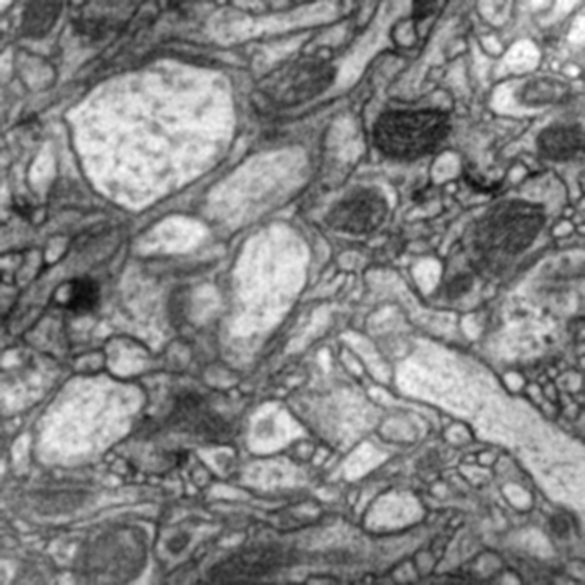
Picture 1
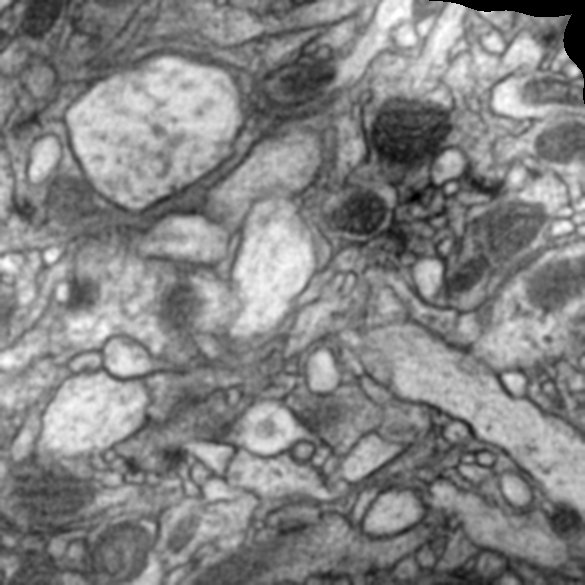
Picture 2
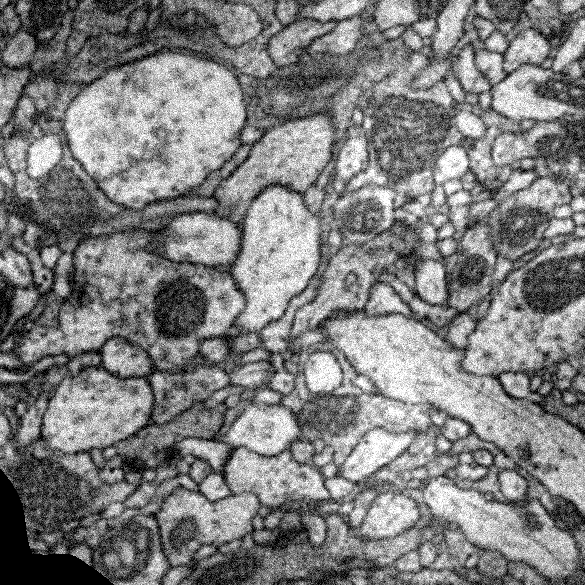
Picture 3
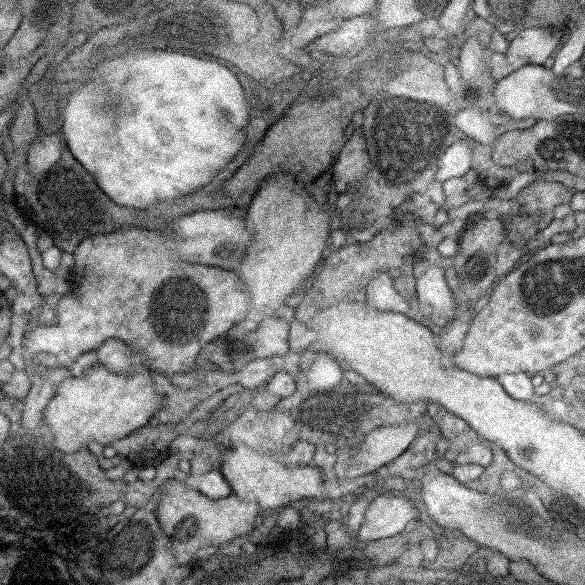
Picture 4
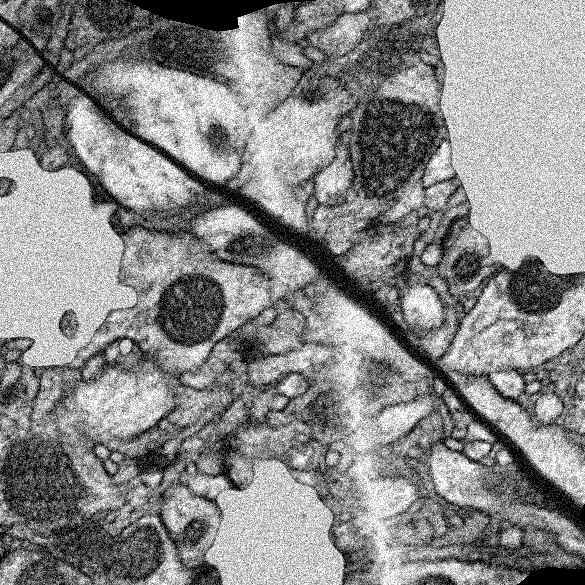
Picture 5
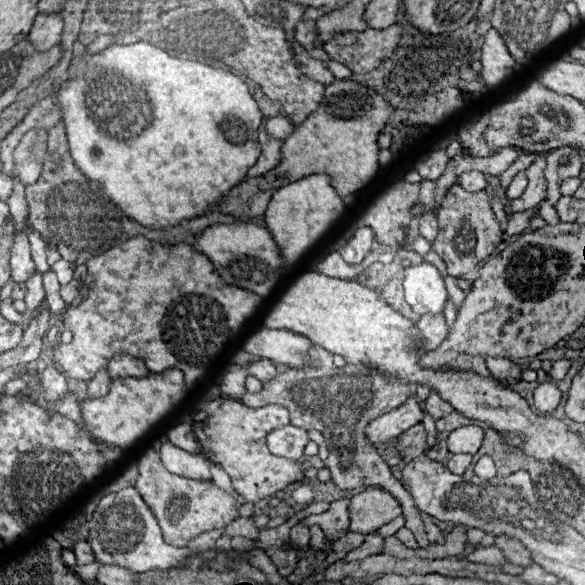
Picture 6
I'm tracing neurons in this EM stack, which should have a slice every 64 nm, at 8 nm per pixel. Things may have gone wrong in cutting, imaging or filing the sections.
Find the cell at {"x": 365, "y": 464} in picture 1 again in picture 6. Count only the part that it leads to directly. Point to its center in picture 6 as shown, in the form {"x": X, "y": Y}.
{"x": 391, "y": 425}

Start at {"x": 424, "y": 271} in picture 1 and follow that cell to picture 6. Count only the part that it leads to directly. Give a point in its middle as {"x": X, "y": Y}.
{"x": 424, "y": 290}

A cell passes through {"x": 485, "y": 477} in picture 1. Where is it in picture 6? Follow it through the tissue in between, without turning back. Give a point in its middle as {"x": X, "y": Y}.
{"x": 459, "y": 464}

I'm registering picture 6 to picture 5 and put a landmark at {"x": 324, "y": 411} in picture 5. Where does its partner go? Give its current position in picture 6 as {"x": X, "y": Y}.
{"x": 301, "y": 399}

